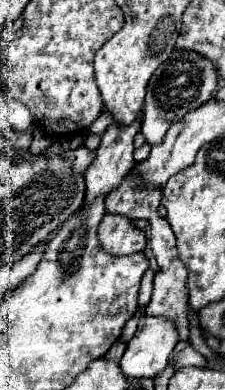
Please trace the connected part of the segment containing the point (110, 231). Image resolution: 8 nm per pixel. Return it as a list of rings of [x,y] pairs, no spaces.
[[[106,213],[98,225],[98,243],[106,253],[122,257],[142,251],[146,247],[146,235],[134,229],[128,217]]]

